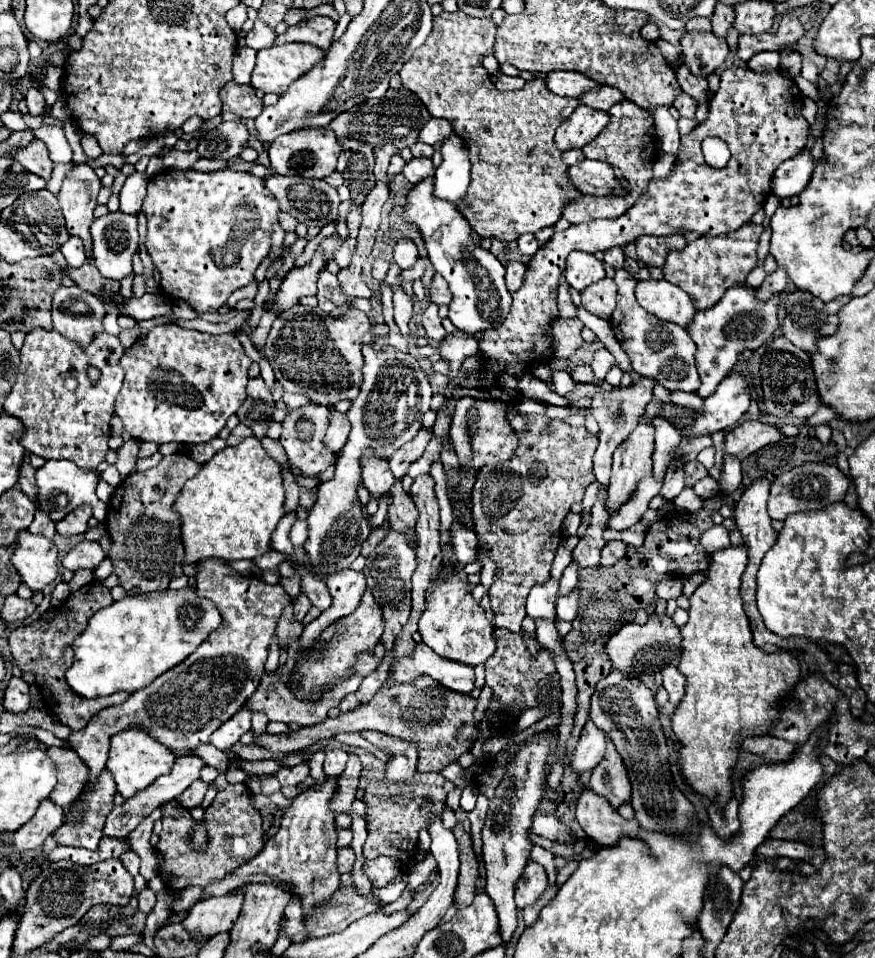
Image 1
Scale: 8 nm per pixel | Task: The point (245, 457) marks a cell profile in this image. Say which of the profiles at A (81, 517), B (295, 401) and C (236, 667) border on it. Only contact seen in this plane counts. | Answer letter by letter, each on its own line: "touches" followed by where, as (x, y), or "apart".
A: apart
B: apart
C: touches (214, 558)

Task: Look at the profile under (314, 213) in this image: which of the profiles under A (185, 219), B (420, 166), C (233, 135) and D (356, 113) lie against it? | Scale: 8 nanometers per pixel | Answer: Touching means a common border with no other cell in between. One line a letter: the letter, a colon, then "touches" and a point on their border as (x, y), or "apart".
A: touches (272, 194)
B: apart
C: apart
D: apart

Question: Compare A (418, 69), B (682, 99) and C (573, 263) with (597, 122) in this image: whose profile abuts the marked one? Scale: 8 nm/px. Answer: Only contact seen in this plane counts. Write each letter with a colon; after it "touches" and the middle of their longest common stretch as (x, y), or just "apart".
A: touches (557, 128)
B: apart
C: apart

